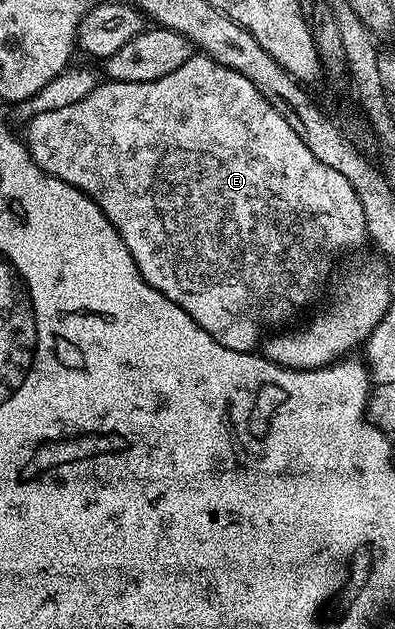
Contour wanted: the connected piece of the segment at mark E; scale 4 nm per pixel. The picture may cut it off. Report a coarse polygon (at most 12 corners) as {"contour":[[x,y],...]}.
{"contour":[[194,54],[28,120],[143,279],[256,352],[367,241]]}

